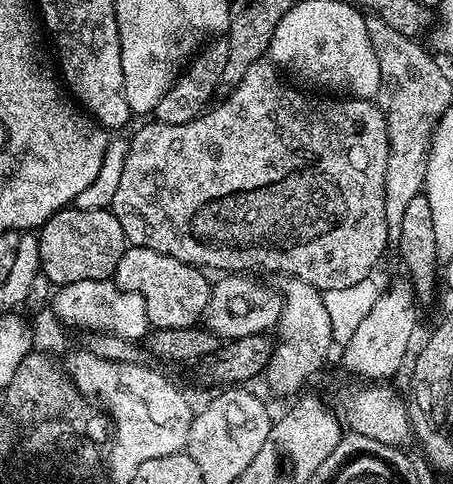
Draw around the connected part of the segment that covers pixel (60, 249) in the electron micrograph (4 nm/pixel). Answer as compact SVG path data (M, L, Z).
M75 205L63 207L61 211L56 211L52 214L48 220L46 220L43 225L38 228L37 243L38 257L40 258L39 274L43 276L43 278L48 278L49 281L52 282L52 285L55 285L56 287L65 287L74 281L102 281L103 279L112 279L118 269L118 257L122 257L122 253L124 252L124 248L126 246L126 240L124 234L122 233L122 225L118 225L118 217L114 217L111 210L102 208L82 209L76 207Z

